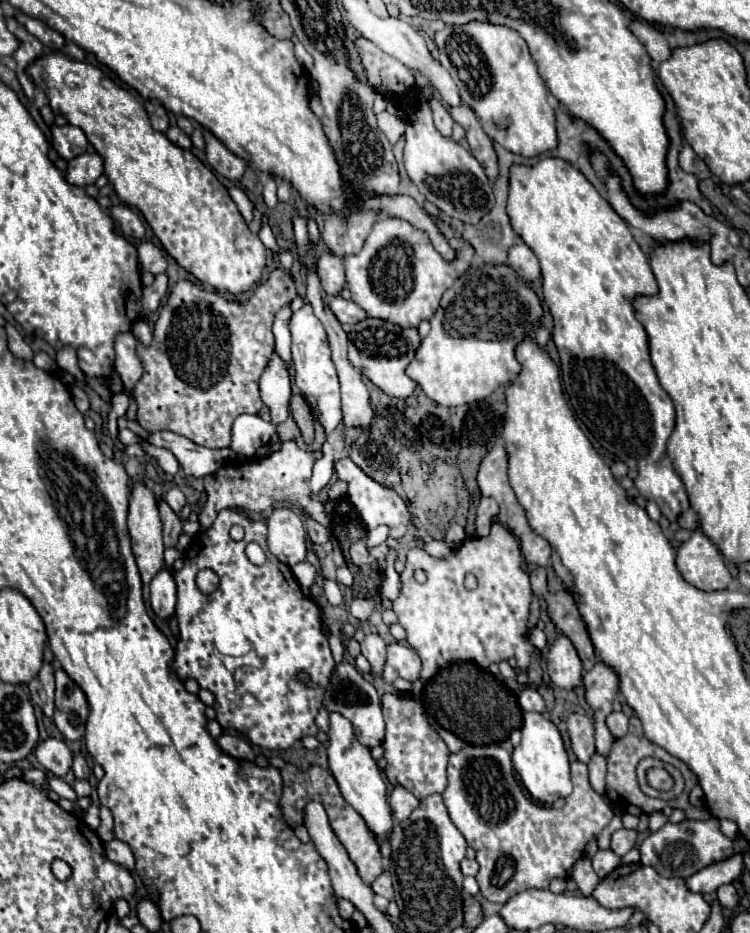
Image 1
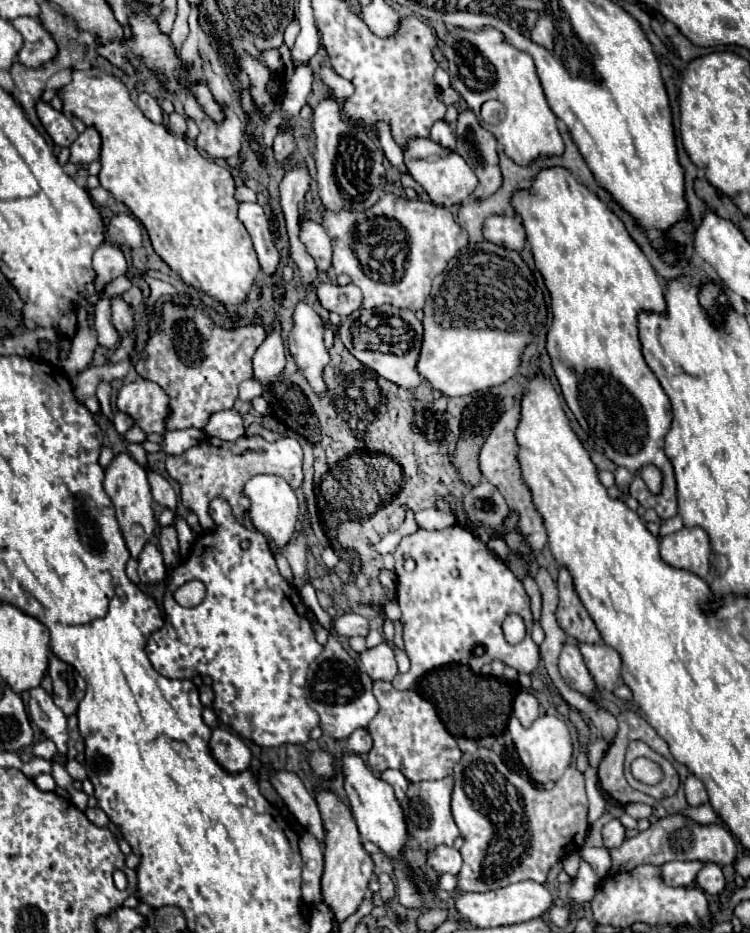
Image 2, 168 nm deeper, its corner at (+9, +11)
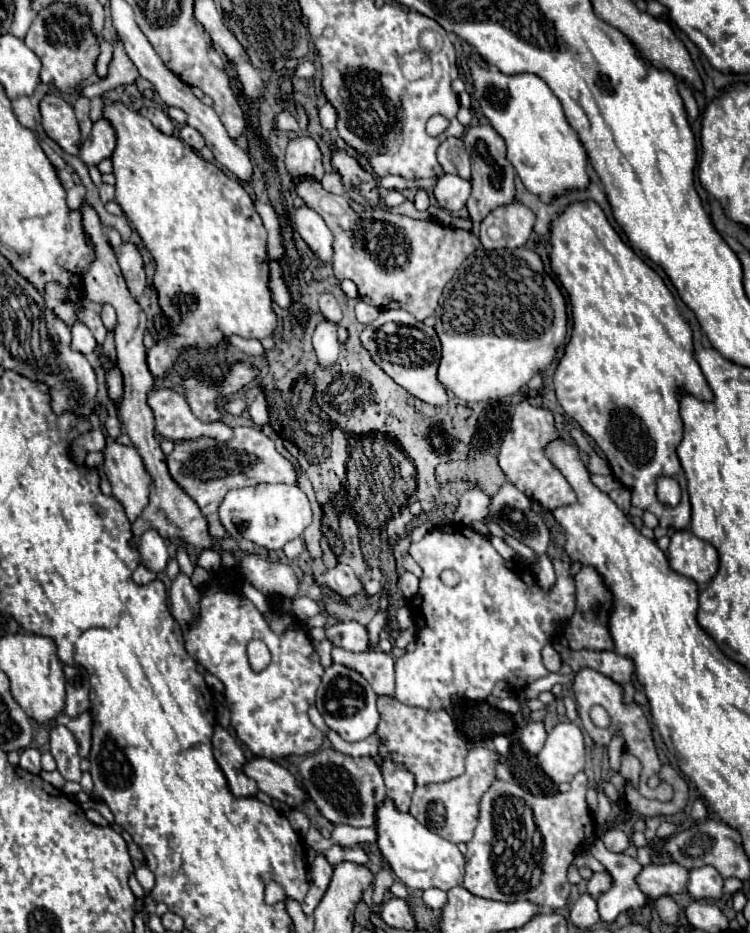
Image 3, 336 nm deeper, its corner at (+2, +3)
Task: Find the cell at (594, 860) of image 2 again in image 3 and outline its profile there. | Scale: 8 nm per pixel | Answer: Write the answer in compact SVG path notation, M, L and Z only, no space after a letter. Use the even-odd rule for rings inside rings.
M595 871L593 877L591 877L589 883L587 883L587 893L597 899L597 897L599 897L601 893L605 893L609 887L611 887L611 875L609 875L609 871Z

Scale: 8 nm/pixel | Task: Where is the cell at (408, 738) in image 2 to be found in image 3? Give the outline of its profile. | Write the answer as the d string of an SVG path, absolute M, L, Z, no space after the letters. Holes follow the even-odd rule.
M387 695L377 699L377 709L381 713L381 723L375 735L379 739L379 757L383 761L399 763L403 769L411 771L417 779L417 785L443 783L463 775L467 743L459 735L455 721L447 711L409 707Z

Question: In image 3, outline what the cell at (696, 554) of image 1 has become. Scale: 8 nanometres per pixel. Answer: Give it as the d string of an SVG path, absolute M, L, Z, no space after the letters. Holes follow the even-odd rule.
M683 529L675 531L671 537L669 565L673 571L705 585L719 569L719 555L711 543L695 537L689 529Z

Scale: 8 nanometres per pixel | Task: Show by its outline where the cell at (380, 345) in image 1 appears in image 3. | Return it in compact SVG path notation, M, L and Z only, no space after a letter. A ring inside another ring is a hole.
M389 309L381 311L379 317L369 323L361 335L361 345L367 349L371 359L405 391L409 391L413 397L429 403L429 405L445 405L447 393L443 385L437 381L437 367L441 357L441 345L439 337L433 327L423 325L411 313L403 309Z

